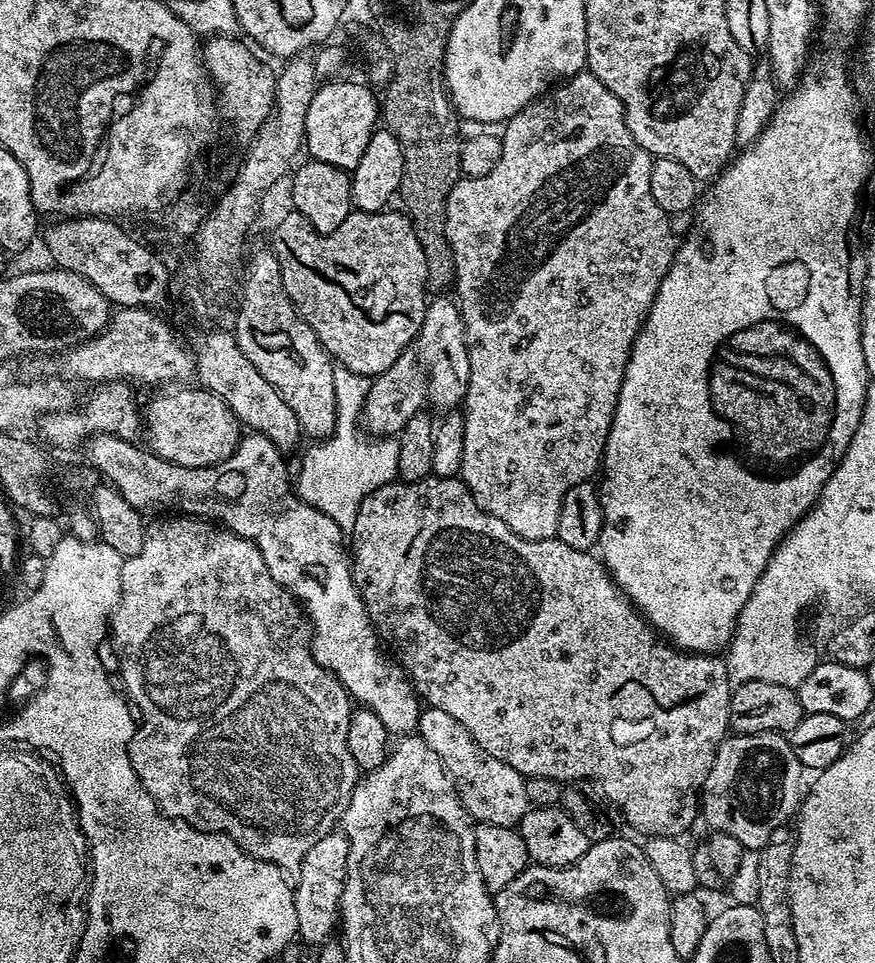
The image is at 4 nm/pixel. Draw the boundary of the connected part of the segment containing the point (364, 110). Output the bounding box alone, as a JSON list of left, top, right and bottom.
[304,79,378,170]

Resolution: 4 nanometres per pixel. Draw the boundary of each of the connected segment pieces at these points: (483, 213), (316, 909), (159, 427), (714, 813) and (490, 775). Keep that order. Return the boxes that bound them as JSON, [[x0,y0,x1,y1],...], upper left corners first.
[[444,70,678,540],[292,831,348,946],[142,386,242,468],[702,732,802,850],[418,706,530,828]]

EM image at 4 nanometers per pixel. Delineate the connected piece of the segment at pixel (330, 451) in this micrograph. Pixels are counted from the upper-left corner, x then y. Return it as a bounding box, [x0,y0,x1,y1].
[296,365,397,534]

